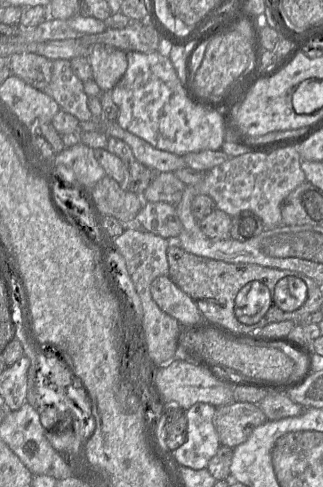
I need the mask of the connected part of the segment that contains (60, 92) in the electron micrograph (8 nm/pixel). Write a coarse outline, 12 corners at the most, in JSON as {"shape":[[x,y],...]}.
{"shape":[[70,60],[52,61],[42,90],[79,121],[97,120]]}

